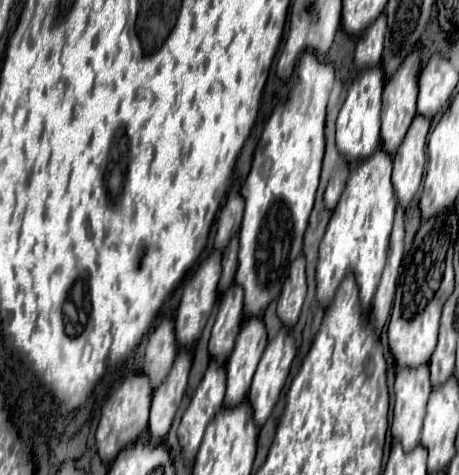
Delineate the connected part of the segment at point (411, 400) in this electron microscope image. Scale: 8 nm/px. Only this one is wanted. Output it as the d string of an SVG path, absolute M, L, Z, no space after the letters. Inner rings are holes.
M428 365L398 369L394 381L396 403L392 415L392 435L406 451L414 449L420 441L422 417L430 389L432 385L428 379Z

